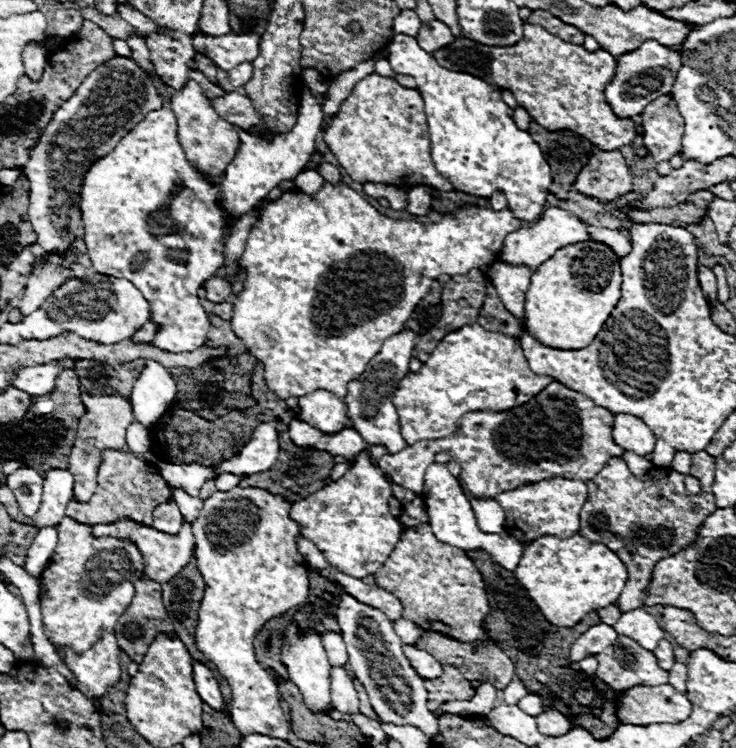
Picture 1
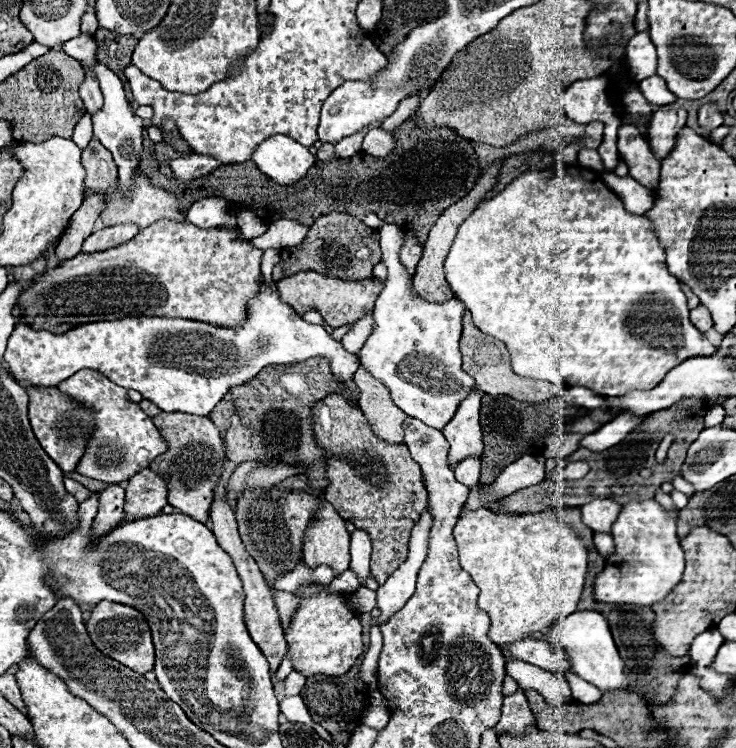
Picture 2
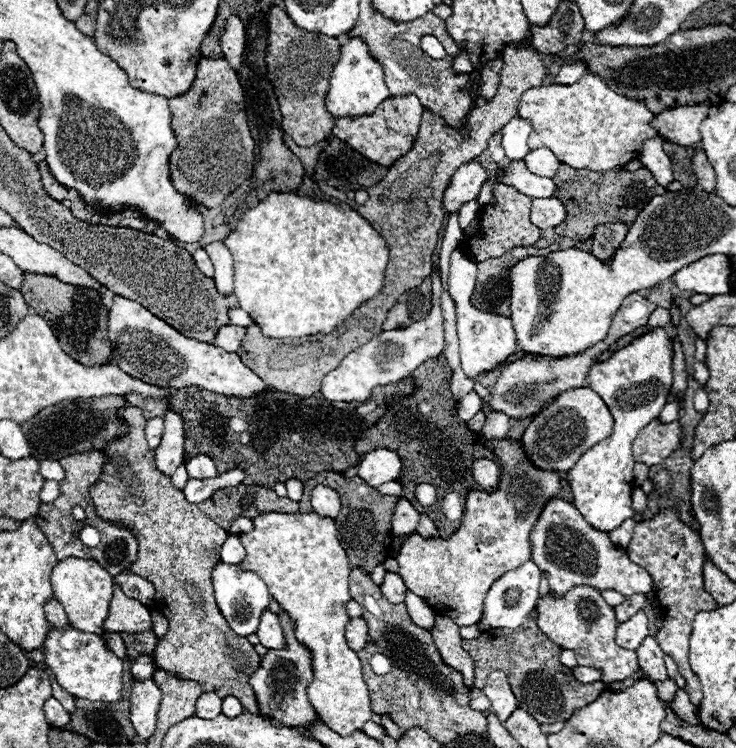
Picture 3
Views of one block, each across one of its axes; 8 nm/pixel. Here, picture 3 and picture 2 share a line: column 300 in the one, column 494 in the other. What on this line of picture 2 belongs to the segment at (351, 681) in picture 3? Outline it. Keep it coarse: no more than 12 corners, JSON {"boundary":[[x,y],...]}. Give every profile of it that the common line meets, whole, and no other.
{"boundary":[[464,508],[454,538],[490,638],[576,612],[586,548],[562,520]]}

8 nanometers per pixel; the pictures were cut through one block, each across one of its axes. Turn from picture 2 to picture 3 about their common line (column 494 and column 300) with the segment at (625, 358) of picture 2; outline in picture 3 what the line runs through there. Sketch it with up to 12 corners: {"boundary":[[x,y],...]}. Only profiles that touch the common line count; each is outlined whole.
{"boundary":[[272,190],[224,238],[268,338],[346,332],[386,240]]}

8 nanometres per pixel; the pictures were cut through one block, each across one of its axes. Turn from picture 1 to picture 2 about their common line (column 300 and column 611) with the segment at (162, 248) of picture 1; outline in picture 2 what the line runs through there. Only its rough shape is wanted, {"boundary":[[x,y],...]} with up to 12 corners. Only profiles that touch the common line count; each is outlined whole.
{"boundary":[[608,78],[572,84],[564,94],[566,116],[578,124],[604,122],[598,154],[606,172],[620,158],[620,114]]}

